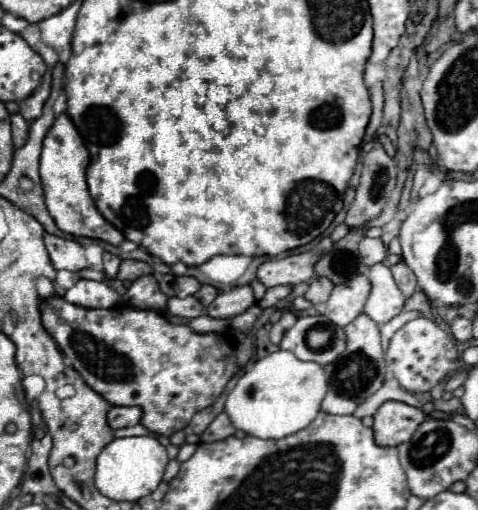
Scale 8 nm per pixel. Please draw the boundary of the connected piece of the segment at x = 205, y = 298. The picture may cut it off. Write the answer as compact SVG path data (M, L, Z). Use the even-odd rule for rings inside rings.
M205 284L205 286L199 288L199 292L195 294L195 298L197 298L203 306L209 306L209 304L215 300L217 294L219 294L219 290L217 290L215 286L207 286L207 284Z

